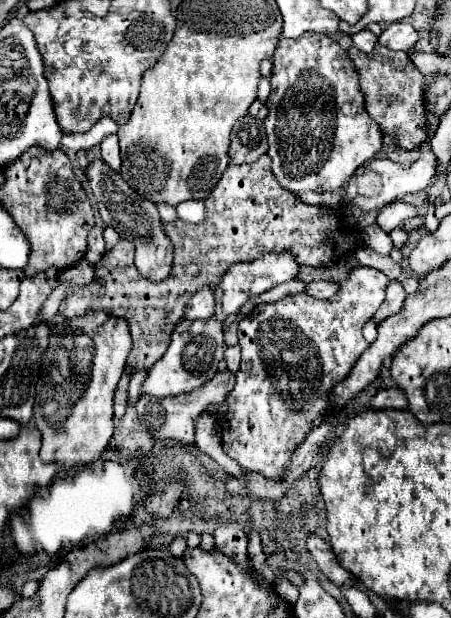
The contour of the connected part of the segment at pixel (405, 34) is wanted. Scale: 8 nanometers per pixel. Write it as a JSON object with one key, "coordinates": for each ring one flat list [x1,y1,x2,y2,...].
{"coordinates":[[399,21,399,23,391,23,381,35,379,35,379,45,385,45,389,49,395,51,413,51,415,45,419,41,419,33,415,31,415,27,407,21]]}

